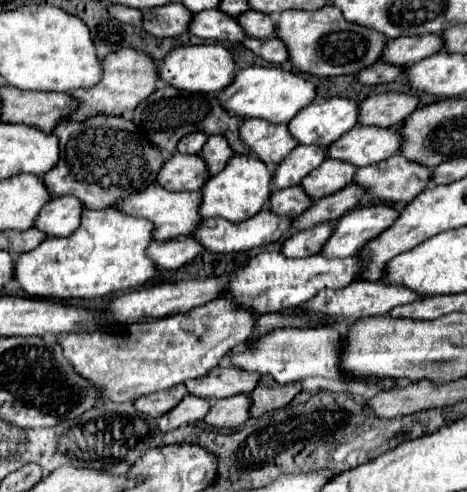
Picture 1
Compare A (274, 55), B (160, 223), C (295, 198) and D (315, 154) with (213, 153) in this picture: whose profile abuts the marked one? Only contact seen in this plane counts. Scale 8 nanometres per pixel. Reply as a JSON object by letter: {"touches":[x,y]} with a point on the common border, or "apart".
{"A":"apart","B":"apart","C":"apart","D":"apart"}

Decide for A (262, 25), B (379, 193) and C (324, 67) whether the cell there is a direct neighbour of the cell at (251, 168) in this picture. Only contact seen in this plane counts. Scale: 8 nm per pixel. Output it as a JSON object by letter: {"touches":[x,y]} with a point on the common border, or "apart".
{"A":"apart","B":"apart","C":"apart"}

